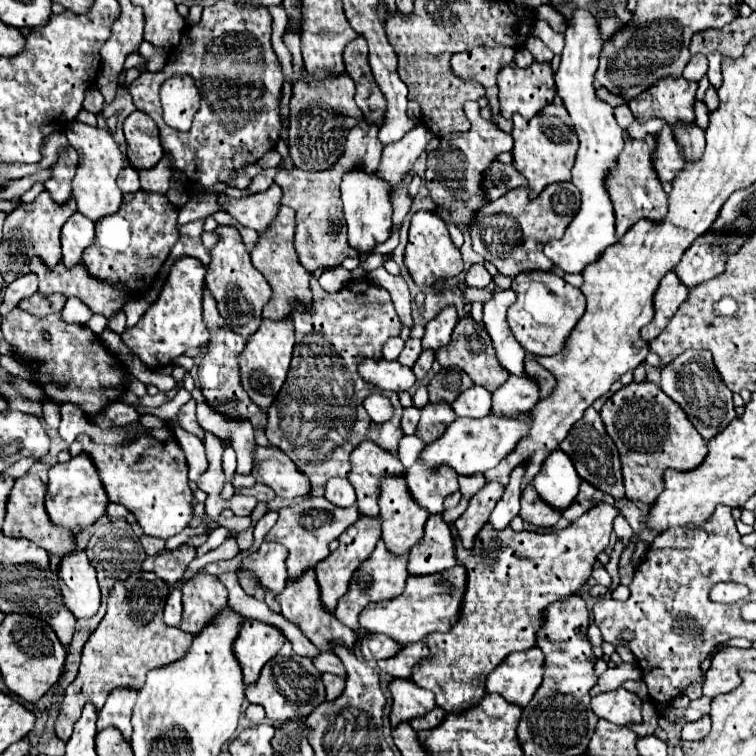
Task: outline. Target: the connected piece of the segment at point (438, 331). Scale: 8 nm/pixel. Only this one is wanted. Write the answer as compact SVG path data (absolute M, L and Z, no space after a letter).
M454 306L444 308L434 320L430 320L426 324L426 334L422 338L422 346L428 348L428 350L434 350L434 352L448 346L456 322L458 322L456 308Z

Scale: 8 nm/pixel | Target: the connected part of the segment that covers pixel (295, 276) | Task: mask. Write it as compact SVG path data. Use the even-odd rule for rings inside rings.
M282 206L276 222L272 222L264 238L258 238L258 244L250 254L254 268L260 270L260 274L268 280L274 292L272 300L262 310L262 316L268 320L286 320L292 316L296 308L312 310L314 298L310 290L310 272L300 264L298 254L294 250L294 230L296 230L296 212L288 206Z

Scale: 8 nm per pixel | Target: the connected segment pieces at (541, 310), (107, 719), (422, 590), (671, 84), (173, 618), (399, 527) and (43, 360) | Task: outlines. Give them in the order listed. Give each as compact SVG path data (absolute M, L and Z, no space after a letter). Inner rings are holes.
M552 272L518 274L512 282L516 302L508 308L508 326L520 346L536 356L554 356L564 350L570 332L586 310L586 298L580 288L574 288Z
M128 688L114 690L108 696L104 708L98 712L96 730L102 732L104 728L116 728L116 730L120 730L124 740L130 740L130 734L132 734L130 714L132 714L134 702L136 702L136 692L134 690L128 690Z
M462 564L444 570L440 574L430 574L424 578L408 578L406 588L400 596L388 602L376 602L364 608L360 614L360 624L370 634L388 634L402 644L412 644L424 640L432 632L446 632L460 618L460 606L466 592L466 568Z
M662 78L652 90L646 90L628 106L638 122L662 118L674 134L678 122L690 124L694 120L696 88L698 84L686 78Z
M172 588L168 598L166 598L166 608L164 608L164 622L168 626L178 626L182 618L182 602L180 602L182 592L178 588Z
M384 478L378 506L386 548L396 556L408 554L424 536L424 524L430 514L424 514L424 510L408 498L404 478Z
M16 308L2 318L2 332L14 352L38 360L38 386L58 404L74 402L88 416L94 416L122 396L124 368L116 364L114 354L108 352L108 348L102 346L102 342L86 326L64 324L60 322L60 314L50 314L50 318L40 320L32 314L22 314L22 310ZM44 332L50 332L50 340L42 338Z

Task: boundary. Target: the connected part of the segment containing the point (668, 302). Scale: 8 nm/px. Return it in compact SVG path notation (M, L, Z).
M668 272L662 282L660 282L660 290L656 292L656 298L654 298L654 318L648 326L642 328L642 338L646 342L654 340L664 328L666 324L670 322L670 318L676 314L678 306L688 298L688 292L690 288L686 288L680 278L676 276L676 272Z

